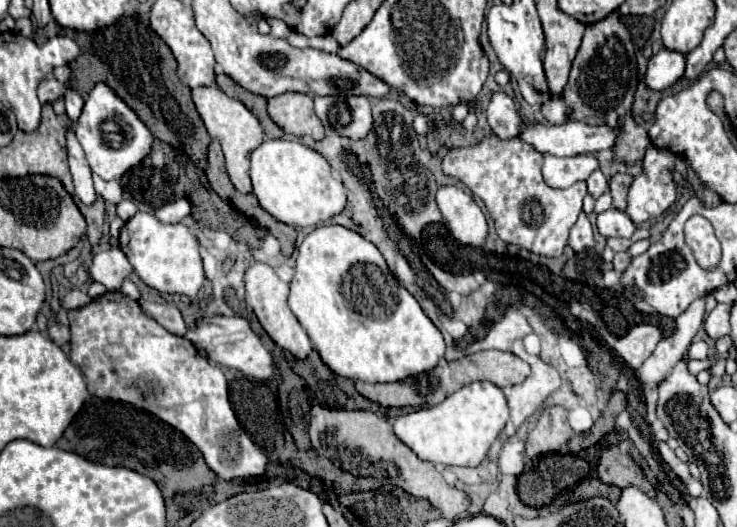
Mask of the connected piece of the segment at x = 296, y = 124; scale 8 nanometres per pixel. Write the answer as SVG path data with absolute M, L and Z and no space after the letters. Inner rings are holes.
M284 93L270 97L268 113L272 121L280 129L284 129L284 133L292 133L298 137L310 135L316 141L324 137L324 127L320 119L314 115L314 103L310 95Z

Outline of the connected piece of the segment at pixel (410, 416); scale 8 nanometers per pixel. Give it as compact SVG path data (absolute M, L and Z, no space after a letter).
M474 381L448 395L442 403L396 417L394 433L424 461L476 467L508 421L508 403L500 387Z

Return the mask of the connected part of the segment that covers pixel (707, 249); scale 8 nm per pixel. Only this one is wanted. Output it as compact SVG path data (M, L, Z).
M700 215L690 217L684 227L685 241L703 269L715 268L721 258L721 245L714 235L712 223Z

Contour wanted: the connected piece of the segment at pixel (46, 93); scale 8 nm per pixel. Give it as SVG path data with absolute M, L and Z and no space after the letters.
M52 77L52 79L44 79L44 81L40 81L38 99L40 99L40 101L50 101L50 103L54 103L56 97L64 95L64 91L66 91L66 85L64 85L64 83L56 81L54 77Z

